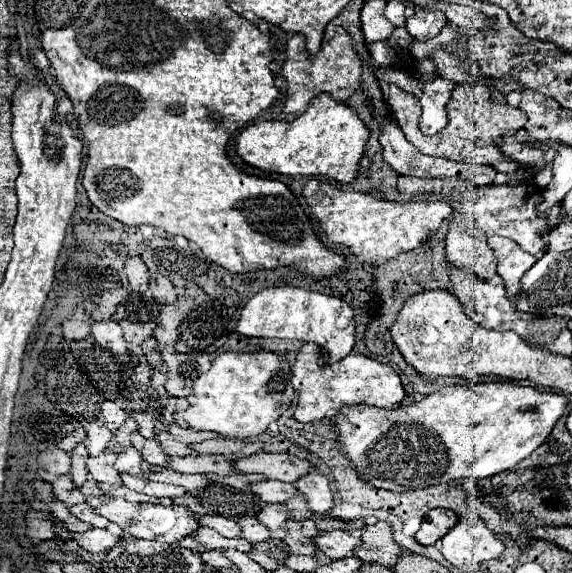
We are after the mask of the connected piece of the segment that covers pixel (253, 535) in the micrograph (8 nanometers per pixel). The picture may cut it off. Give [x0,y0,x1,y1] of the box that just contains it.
[236,517,270,543]

